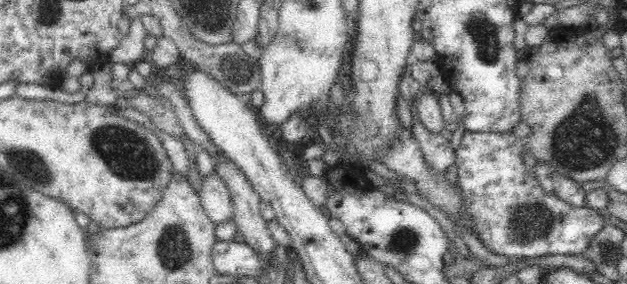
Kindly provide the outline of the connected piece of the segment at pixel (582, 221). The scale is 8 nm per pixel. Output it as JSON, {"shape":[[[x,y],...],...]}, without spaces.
{"shape":[[[463,132],[455,150],[454,165],[457,166],[458,188],[468,213],[475,219],[479,239],[492,253],[507,257],[582,255],[591,240],[604,228],[604,214],[585,206],[573,207],[555,195],[545,194],[534,171],[523,163],[523,144],[521,137],[509,132]]]}

